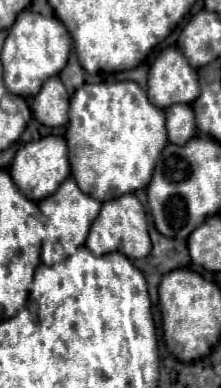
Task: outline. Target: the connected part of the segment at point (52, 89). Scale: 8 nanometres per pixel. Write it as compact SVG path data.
M50 77L42 85L40 93L32 101L34 117L48 127L60 127L68 123L68 91L64 89L60 77Z

